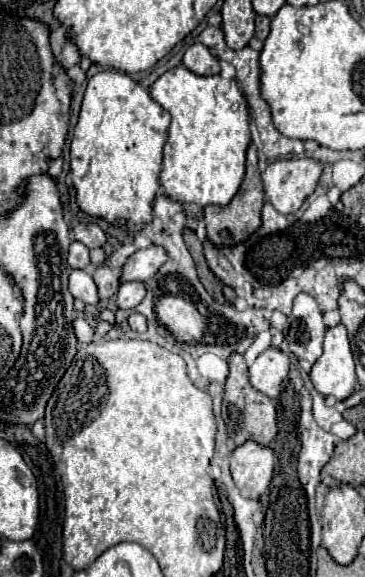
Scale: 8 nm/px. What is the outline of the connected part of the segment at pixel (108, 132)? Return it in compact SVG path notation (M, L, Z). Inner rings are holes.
M100 71L96 73L90 81L88 81L88 87L86 87L86 93L84 93L84 101L82 101L82 109L80 109L80 117L78 117L78 123L74 127L74 139L72 139L72 145L70 145L70 171L72 171L72 181L74 181L74 187L76 187L76 203L78 207L88 213L88 215L94 215L94 217L102 217L104 221L112 223L112 225L120 225L120 227L132 227L132 229L138 229L142 227L144 223L150 221L152 217L152 203L154 203L154 197L160 189L160 183L158 183L158 173L162 169L162 147L166 143L166 133L168 133L168 127L170 127L170 113L166 113L166 109L162 109L148 93L148 89L144 89L142 85L138 85L130 75L126 73L120 73L120 71Z

